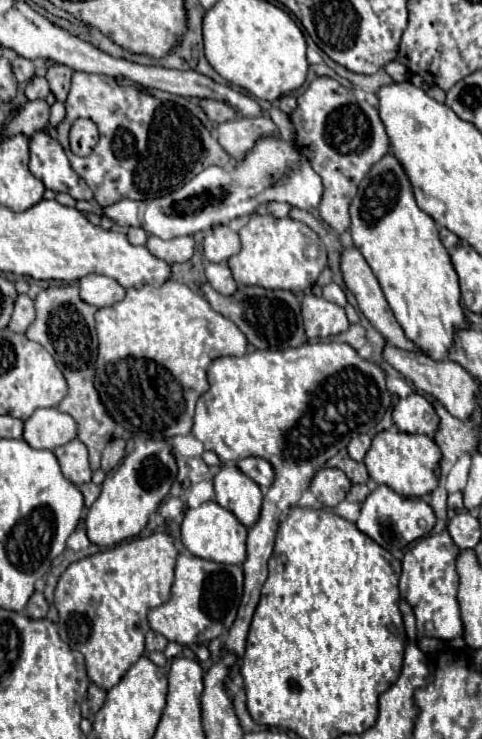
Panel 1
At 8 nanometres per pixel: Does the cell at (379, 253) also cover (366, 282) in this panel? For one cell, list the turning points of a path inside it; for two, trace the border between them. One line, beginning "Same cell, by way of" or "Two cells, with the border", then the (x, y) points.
Two cells, with the border (351, 244), (360, 250), (364, 259), (368, 262), (400, 326)

